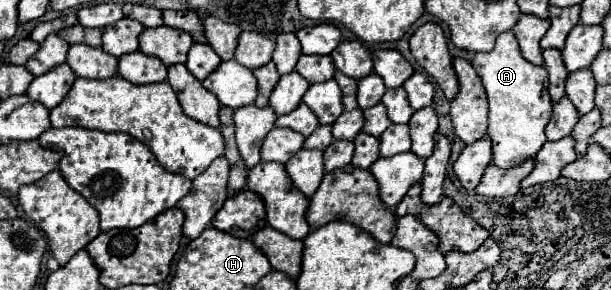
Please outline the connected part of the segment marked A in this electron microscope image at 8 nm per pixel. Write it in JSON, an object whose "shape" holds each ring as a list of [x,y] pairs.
{"shape":[[[512,31],[500,33],[496,47],[488,53],[476,53],[472,61],[476,73],[480,75],[490,105],[490,125],[488,137],[492,139],[494,165],[508,169],[532,159],[546,143],[544,127],[552,117],[552,101],[548,95],[548,71],[544,67],[532,65],[520,53],[518,41]]]}

